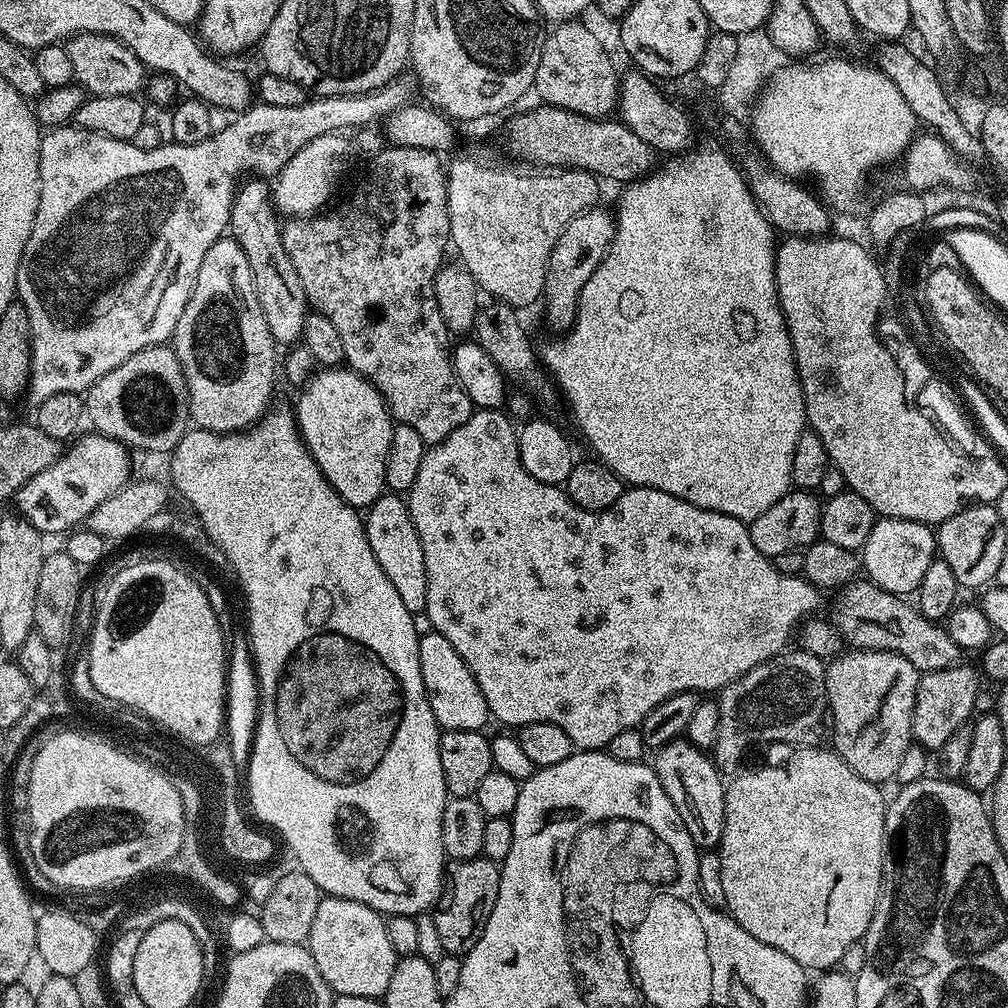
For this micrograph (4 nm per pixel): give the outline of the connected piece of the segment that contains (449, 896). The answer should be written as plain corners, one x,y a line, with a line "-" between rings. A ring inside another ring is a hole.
483,856
468,860
451,861
446,868
446,881
438,907
433,911
437,933
447,955
467,955
478,940
490,910
497,900
500,885
500,868

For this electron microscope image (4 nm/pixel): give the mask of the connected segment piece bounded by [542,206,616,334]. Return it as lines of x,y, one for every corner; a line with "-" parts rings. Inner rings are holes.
601,206
587,208
578,214
558,234
558,242
554,242
554,250
548,259
546,274
544,275
544,290
542,305
544,304
544,320
553,328
553,333
563,334
572,327
576,320
576,304
580,300
582,286
598,270
602,258
608,253
612,239
616,233
616,218
611,211

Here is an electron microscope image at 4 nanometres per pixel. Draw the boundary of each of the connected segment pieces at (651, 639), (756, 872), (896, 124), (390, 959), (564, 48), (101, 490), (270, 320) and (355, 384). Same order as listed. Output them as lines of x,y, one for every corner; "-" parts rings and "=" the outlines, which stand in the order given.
481,408
473,411
472,416
466,422
462,422
462,426
458,426
458,430
454,430
454,434
450,434
442,442
431,445
425,451
422,458
422,466
418,466
418,478
414,478
414,486
406,493
410,518
414,522
414,530
418,530
418,538
422,542
422,554
426,558
426,582
428,583
428,589
426,590
426,617
428,616
429,622
432,623
429,624
431,631
442,634
442,638
446,638
446,642
450,642
450,646
454,646
454,650
458,650
458,654
462,654
462,662
466,662
466,666
470,666
470,674
474,674
478,686
482,686
482,694
488,703
489,713
495,719
497,716
502,723
516,724
515,726
533,724
534,722
550,722
554,726
562,726
562,730
566,730
566,734
577,749
604,750
607,749
610,738
615,738
618,734
622,734
622,730
639,728
641,722
646,718
646,714
650,714
650,710
654,710
654,706
666,702
666,698
670,698
674,694
682,694
683,692
695,692
697,694
719,693
720,689
725,688
730,682
742,678
742,674
754,670
754,666
781,655
789,647
788,639
792,635
793,639
801,625
815,613
812,611
820,604
821,589
815,588
810,581
804,579
803,575
791,576
785,572
779,572
772,565
771,559
763,556
758,550
758,546
754,546
754,542
748,533
748,524
745,521
714,510
699,508
690,502
682,502
682,498
674,498
674,494
666,494
662,490
637,488
635,486
625,490
618,498
618,502
614,502
614,506
610,506
605,512
587,512
582,510
569,498
567,491
563,487
547,484
546,482
538,482
538,478
534,478
534,474
529,474
526,466
522,466
522,458
518,454
517,425
515,423
512,425
503,416
504,414
503,411
495,408
=
804,746
789,758
785,764
777,768
756,768
753,772
747,770
733,775
727,781
724,790
726,802
726,822
722,830
722,838
718,845
720,861
722,862
722,890
726,894
724,908
742,930
754,934
758,942
766,942
766,946
774,946
774,950
782,950
782,954
794,958
806,970
832,970
852,947
859,945
870,926
870,918
874,918
876,903
880,897
880,883
884,877
884,853
886,837
884,835
885,800
880,788
871,784
866,778
854,774
850,766
835,751
828,752
821,746
=
826,60
822,64
816,64
813,68
802,68
800,66
787,66
779,72
773,74
771,80
767,83
767,87
760,93
754,104
754,115
756,114
756,140
763,159
777,172
784,173
785,176
791,178
802,178
800,176
816,176
816,180
820,183
823,199
827,201
833,209
848,208
860,196
860,187
864,184
868,172
875,170
879,164
888,164
891,160
899,161
907,152
909,144
912,143
918,132
918,121
916,115
910,110
910,105
906,103
906,98
902,98
902,90
898,90
898,86
894,86
894,82
890,82
890,78
879,67
872,66
866,68
862,64
851,64
848,60
=
325,895
318,902
318,911
313,925
310,926
306,947
314,958
314,966
318,966
318,974
322,974
322,978
336,996
383,997
386,986
390,986
390,977
394,974
394,966
398,959
394,946
390,946
384,921
385,917
381,913
375,912
362,902
329,895
=
579,19
574,20
565,20
563,22
557,23
555,25
556,28
553,32
549,31
547,35
544,37
544,49
542,50
542,54
540,55
540,61
538,62
538,74
536,75
536,82
534,85
535,95
540,95
539,98
543,103
549,104
550,106
554,106
555,108
561,108
562,110
570,110
574,114
582,114
583,116
589,116
590,118
594,118
595,120
599,120
601,118
608,118
613,115
617,111
619,102
620,102
620,81
621,77
616,76
616,68
612,65
612,60
608,57
608,52
604,49
604,44
599,40
598,37
595,36
594,33
591,32
590,29
587,28
586,25
580,24
581,21
=
81,435
72,449
61,451
57,460
42,474
34,474
17,490
14,497
15,511
42,534
61,532
67,534
83,525
96,507
110,498
119,488
129,483
126,446
109,436
=
248,178
237,187
228,219
228,232
231,239
246,250
246,262
250,262
250,274
254,274
258,306
262,306
270,334
277,345
295,345
303,337
310,305
302,290
302,281
298,279
298,270
294,270
294,262
290,262
290,254
286,254
282,220
272,203
272,184
267,179
=
347,366
317,371
301,392
300,401
294,404
294,415
304,444
318,462
318,470
350,507
368,509
386,492
386,454
394,427
387,402
365,376

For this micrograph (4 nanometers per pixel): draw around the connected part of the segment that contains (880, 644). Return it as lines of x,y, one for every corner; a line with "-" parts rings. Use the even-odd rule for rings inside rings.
867,578
845,584
839,589
838,596
840,601
832,608
830,623
853,649
893,652
906,658
906,662
921,674
946,670
961,663
962,650
954,638
950,638
947,627
926,619
915,603
907,604
909,601
905,597
882,590

